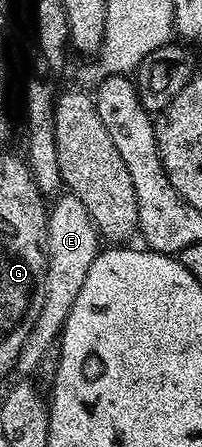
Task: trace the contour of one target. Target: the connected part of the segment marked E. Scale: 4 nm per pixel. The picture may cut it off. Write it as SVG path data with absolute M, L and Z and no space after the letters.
M62 192L49 207L46 220L46 275L44 276L44 304L40 308L40 316L36 316L36 324L32 332L28 332L28 340L24 340L24 348L18 357L16 367L19 375L33 375L44 360L44 352L59 341L62 326L72 312L72 304L76 304L76 296L80 288L84 288L84 280L88 280L88 268L92 268L92 260L100 253L100 235L94 226L92 216L88 216L88 208L80 204L75 194Z

